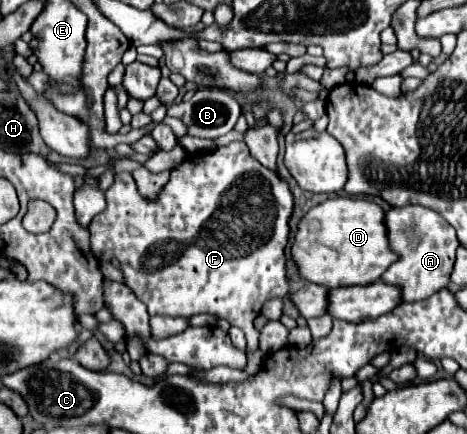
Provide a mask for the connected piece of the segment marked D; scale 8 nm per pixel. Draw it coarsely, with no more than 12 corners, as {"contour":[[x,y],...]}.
{"contour":[[312,207],[292,255],[328,289],[370,285],[394,261],[382,207]]}

